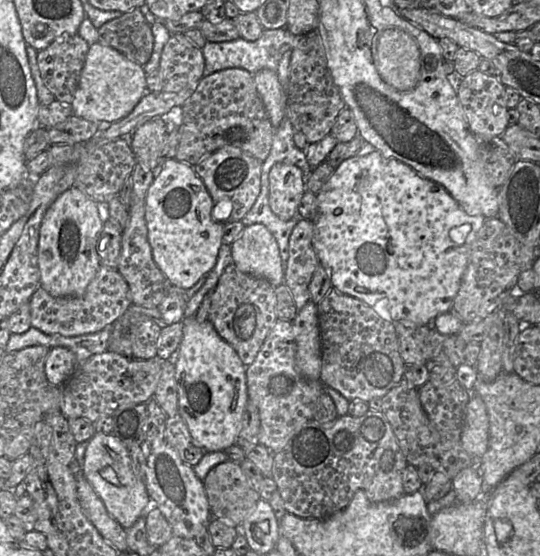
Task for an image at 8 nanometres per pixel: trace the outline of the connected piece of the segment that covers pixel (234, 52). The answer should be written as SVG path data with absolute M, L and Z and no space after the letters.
M287 28L264 30L259 39L247 41L241 37L225 42L208 42L202 48L205 60L204 76L228 68L241 68L255 74L262 69L274 71L287 94L290 65L293 52L302 37L292 34Z

